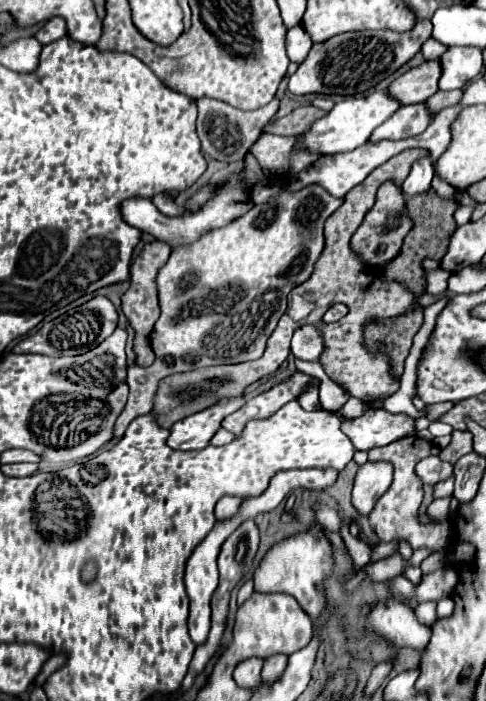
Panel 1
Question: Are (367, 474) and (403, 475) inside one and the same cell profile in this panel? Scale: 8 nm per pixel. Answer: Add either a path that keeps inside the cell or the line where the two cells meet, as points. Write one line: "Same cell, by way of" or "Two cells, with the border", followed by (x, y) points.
Two cells, with the border (367, 460), (373, 462), (389, 461), (394, 466), (392, 484), (388, 491), (384, 493), (384, 496), (376, 503), (369, 516)

